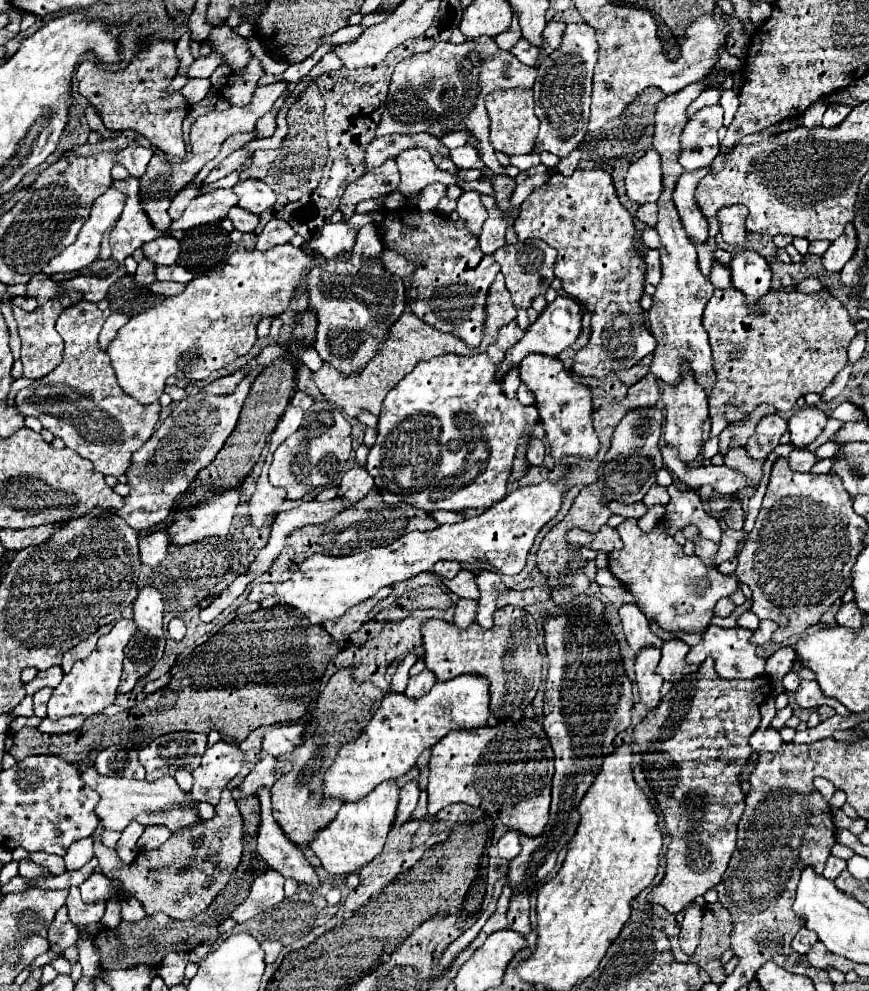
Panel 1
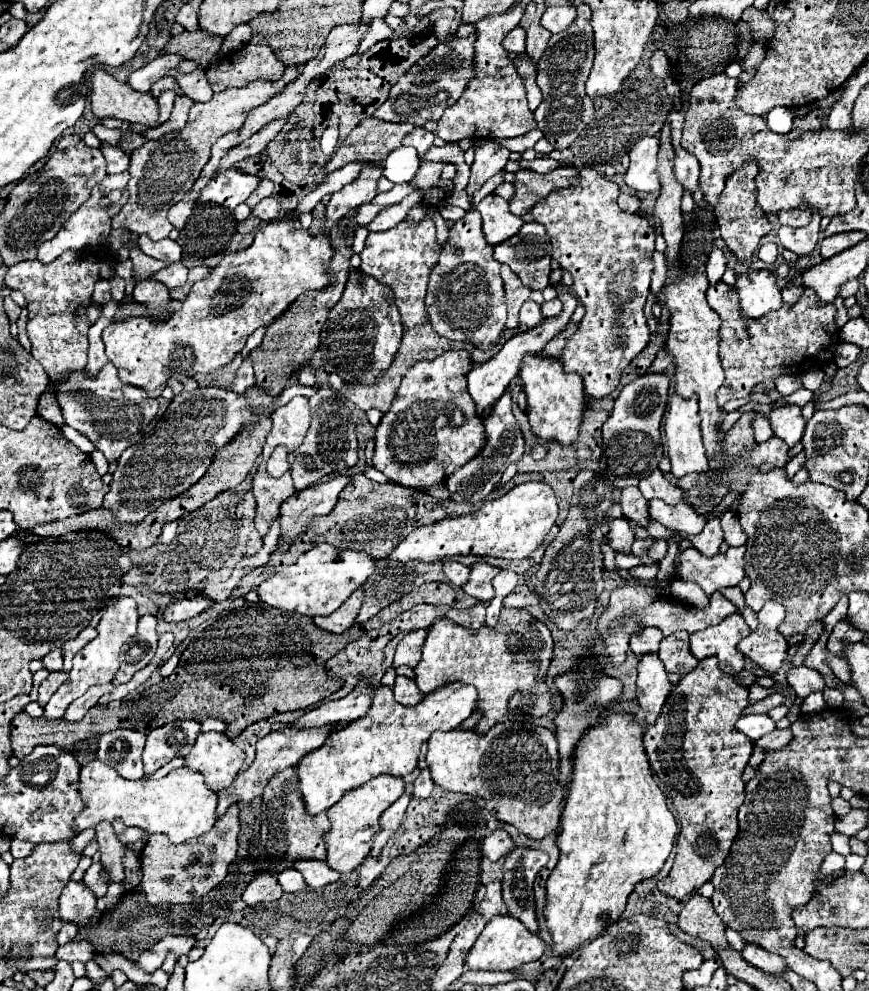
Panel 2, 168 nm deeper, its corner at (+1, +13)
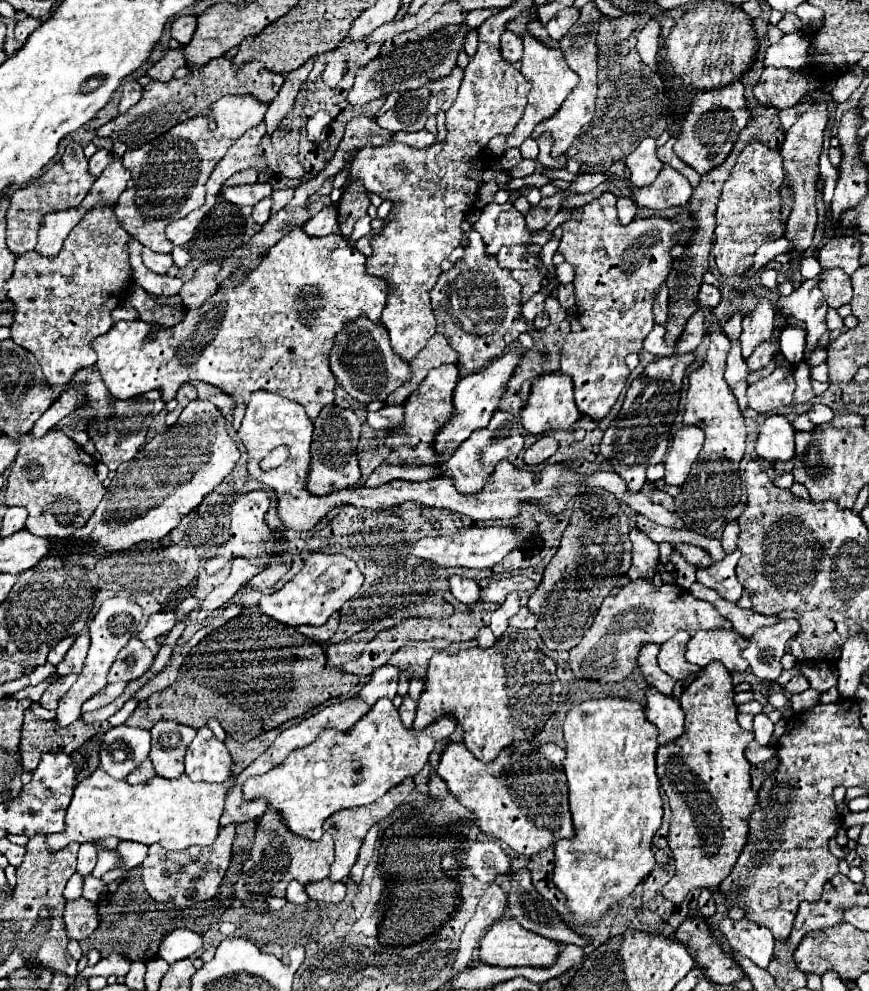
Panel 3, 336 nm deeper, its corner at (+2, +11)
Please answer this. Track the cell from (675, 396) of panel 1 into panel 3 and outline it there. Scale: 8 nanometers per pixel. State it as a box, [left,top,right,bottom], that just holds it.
[665,427,703,485]

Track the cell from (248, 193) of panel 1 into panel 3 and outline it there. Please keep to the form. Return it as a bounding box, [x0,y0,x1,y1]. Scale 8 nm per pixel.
[253,199,271,225]

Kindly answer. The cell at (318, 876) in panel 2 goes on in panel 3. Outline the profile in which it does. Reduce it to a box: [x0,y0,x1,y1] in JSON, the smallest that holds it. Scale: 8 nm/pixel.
[305,879,345,903]

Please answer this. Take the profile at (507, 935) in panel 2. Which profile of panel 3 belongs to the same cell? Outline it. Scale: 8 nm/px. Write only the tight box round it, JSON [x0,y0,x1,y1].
[479,919,559,967]

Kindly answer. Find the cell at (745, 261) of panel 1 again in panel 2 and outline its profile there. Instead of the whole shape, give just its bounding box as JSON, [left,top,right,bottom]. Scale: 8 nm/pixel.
[734,269,782,319]

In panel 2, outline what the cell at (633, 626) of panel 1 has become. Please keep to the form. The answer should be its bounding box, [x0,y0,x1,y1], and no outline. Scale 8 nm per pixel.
[630,627,662,657]

